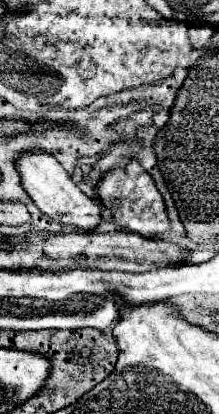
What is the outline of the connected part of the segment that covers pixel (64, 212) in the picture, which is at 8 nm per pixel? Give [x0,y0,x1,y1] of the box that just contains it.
[18,152,104,232]

